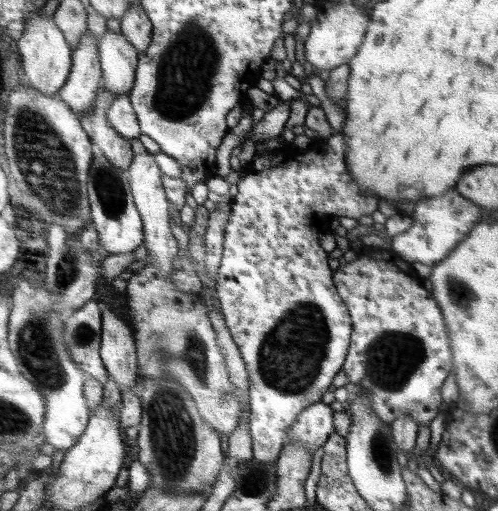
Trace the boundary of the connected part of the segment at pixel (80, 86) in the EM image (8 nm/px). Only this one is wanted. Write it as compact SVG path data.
M86 30L73 53L72 74L59 93L60 98L73 108L75 115L93 109L101 76L98 41L92 32Z

